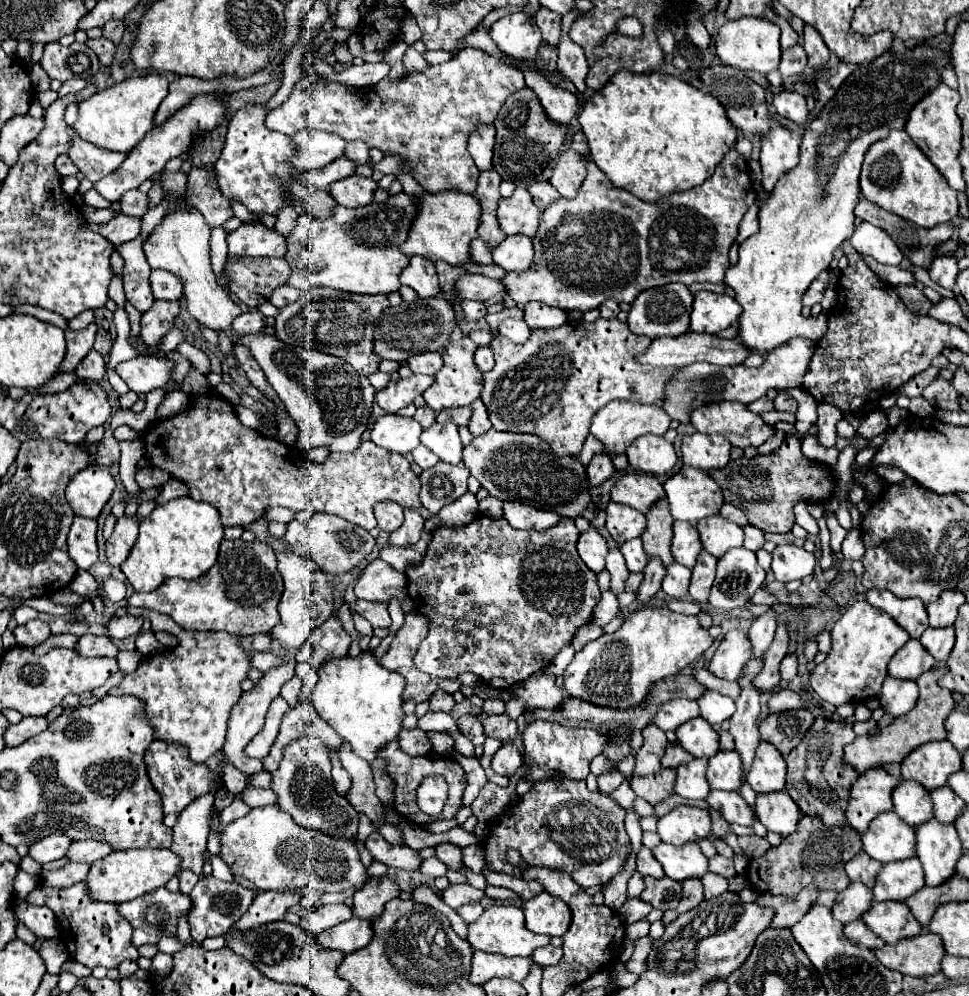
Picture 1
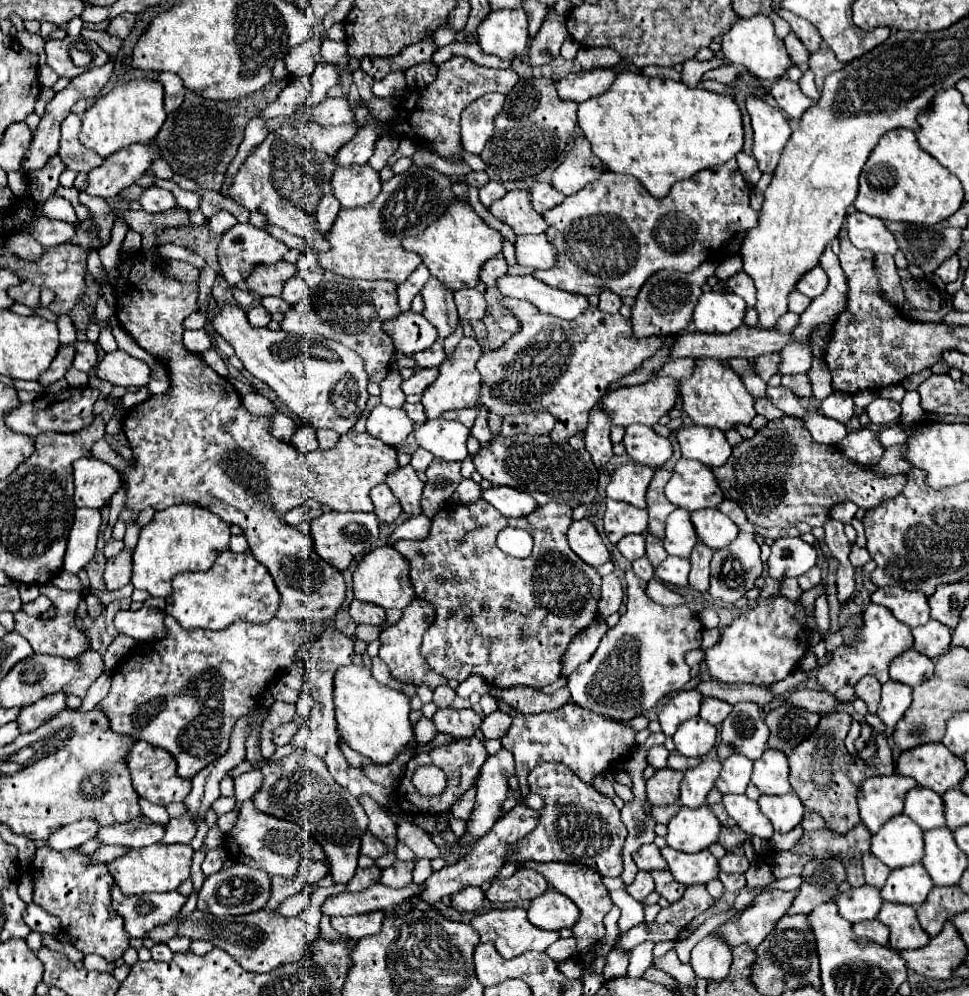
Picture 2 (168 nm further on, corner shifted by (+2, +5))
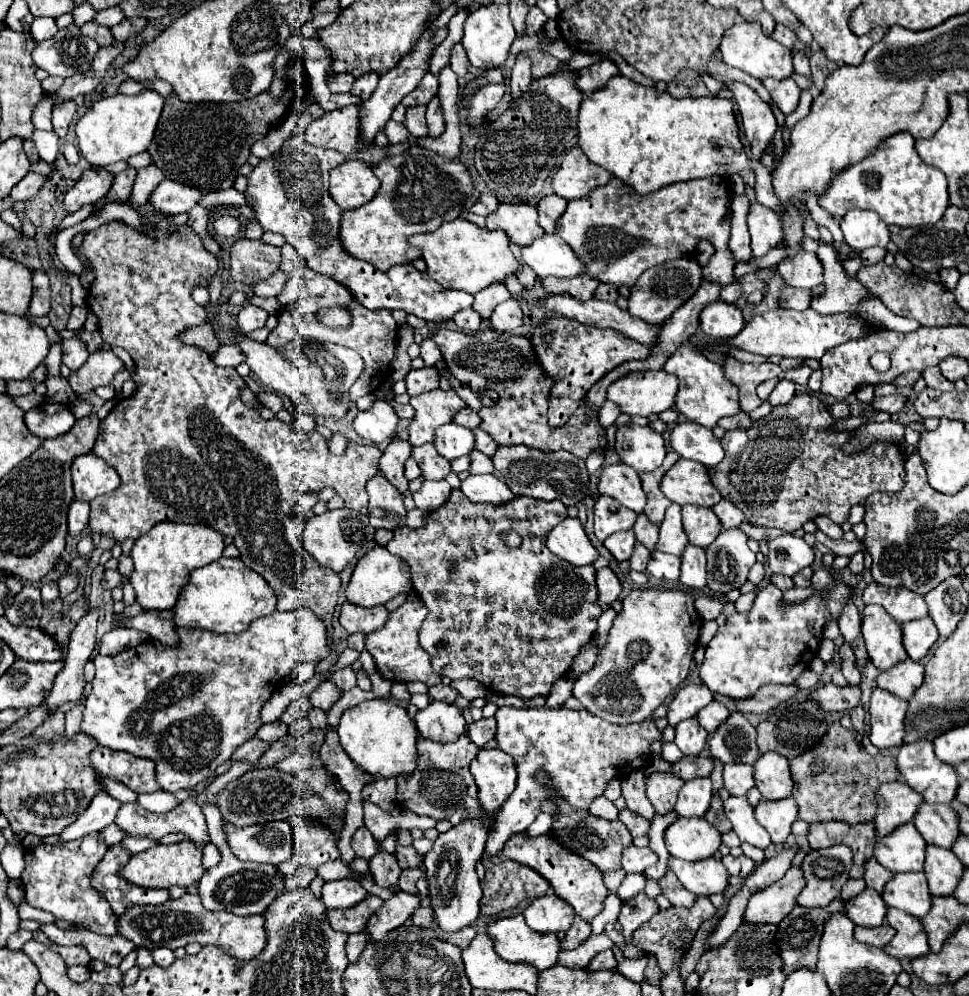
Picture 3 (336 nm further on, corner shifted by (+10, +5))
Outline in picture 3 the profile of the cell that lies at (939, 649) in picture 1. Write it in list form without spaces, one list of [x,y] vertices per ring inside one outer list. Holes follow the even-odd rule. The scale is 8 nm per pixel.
[[[930,616],[902,624],[904,648],[912,660],[922,660],[938,640],[938,630]]]

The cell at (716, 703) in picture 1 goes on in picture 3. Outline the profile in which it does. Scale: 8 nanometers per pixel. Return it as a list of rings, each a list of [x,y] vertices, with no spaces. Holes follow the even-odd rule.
[[[712,702],[710,706],[706,706],[706,708],[702,708],[700,712],[698,712],[698,722],[704,726],[704,730],[708,730],[708,732],[714,732],[726,718],[730,716],[730,712],[728,712],[728,708],[724,706],[724,704],[720,704],[720,702]]]

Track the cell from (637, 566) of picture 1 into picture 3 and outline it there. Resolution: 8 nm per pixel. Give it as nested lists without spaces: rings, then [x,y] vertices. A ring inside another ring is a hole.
[[[628,530],[628,532],[616,532],[616,534],[612,534],[612,536],[608,536],[604,540],[604,546],[610,550],[610,554],[618,562],[620,560],[628,560],[632,556],[634,544],[636,544],[636,538],[634,538],[632,530]]]

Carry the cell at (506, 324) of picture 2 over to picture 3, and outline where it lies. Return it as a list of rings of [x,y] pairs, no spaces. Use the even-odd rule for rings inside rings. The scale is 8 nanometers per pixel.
[[[514,298],[502,302],[498,308],[494,308],[494,314],[490,316],[492,328],[496,332],[510,332],[522,324],[522,310]]]

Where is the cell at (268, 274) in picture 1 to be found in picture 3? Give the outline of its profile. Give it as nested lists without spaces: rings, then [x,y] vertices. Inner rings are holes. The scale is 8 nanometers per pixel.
[[[282,270],[274,272],[270,278],[266,278],[264,282],[258,282],[252,286],[252,292],[256,296],[262,296],[262,298],[270,298],[270,296],[278,296],[284,288],[284,282],[286,282],[286,274]]]

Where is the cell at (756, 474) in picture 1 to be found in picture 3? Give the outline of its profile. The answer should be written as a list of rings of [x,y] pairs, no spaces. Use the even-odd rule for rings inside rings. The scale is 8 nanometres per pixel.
[[[796,394],[788,404],[784,406],[776,406],[768,416],[752,422],[752,426],[748,430],[730,430],[724,434],[722,438],[722,448],[726,452],[724,460],[718,464],[718,466],[712,466],[708,468],[708,474],[710,474],[710,480],[712,484],[718,488],[718,492],[722,494],[722,498],[734,502],[742,512],[744,516],[748,518],[750,524],[756,524],[756,526],[766,526],[766,528],[782,528],[786,532],[794,532],[798,530],[804,522],[810,522],[814,520],[816,516],[828,516],[832,522],[836,524],[844,524],[848,520],[848,512],[854,504],[864,504],[866,498],[872,494],[872,492],[898,492],[902,490],[904,486],[904,460],[900,458],[900,448],[896,444],[888,444],[888,442],[882,442],[882,444],[874,444],[870,446],[868,450],[864,452],[856,452],[856,454],[846,454],[842,450],[842,446],[846,444],[848,440],[848,434],[842,432],[842,434],[828,434],[826,428],[830,428],[834,424],[834,420],[830,418],[826,406],[816,398],[816,396],[810,396],[810,394]]]

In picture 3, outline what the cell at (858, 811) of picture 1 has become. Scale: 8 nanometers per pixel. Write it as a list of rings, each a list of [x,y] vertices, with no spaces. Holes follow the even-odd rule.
[[[884,782],[876,792],[874,826],[880,836],[890,834],[900,824],[912,822],[922,796],[904,782]]]

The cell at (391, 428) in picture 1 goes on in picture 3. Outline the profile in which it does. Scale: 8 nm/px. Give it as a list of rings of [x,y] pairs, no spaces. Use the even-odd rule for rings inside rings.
[[[376,400],[368,410],[358,412],[358,416],[354,418],[354,430],[366,442],[380,444],[380,442],[396,436],[398,422],[400,422],[400,418],[396,416],[394,408],[388,402]]]

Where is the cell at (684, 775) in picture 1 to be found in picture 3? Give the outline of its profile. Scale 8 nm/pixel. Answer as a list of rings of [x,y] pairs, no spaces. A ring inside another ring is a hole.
[[[694,778],[684,782],[682,790],[678,792],[678,800],[674,810],[678,816],[704,816],[712,798],[712,782],[710,778]]]

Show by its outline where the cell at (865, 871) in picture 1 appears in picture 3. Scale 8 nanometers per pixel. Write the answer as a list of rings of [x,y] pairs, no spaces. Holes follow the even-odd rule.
[[[870,858],[870,862],[866,862],[866,872],[864,872],[864,880],[866,880],[866,886],[876,890],[876,892],[882,892],[884,884],[892,878],[892,872],[882,868],[876,858]]]

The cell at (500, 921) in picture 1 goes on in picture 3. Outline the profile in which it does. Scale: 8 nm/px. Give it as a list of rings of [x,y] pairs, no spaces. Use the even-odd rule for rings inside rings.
[[[522,914],[498,918],[488,924],[494,950],[508,962],[528,962],[538,970],[556,966],[560,940],[556,934],[538,934],[528,928]]]

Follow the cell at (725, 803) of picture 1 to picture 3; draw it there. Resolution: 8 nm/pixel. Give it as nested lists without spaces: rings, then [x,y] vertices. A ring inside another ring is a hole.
[[[730,796],[728,800],[724,800],[724,812],[742,842],[748,842],[762,850],[770,846],[770,834],[756,822],[754,808],[748,804],[746,798]]]

